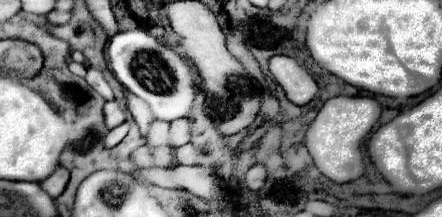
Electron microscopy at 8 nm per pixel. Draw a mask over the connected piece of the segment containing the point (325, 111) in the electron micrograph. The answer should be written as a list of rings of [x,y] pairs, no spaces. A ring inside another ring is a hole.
[[[336,96],[322,104],[316,118],[308,124],[304,146],[314,166],[332,182],[352,182],[364,174],[364,156],[360,146],[380,118],[380,104],[372,96]]]

